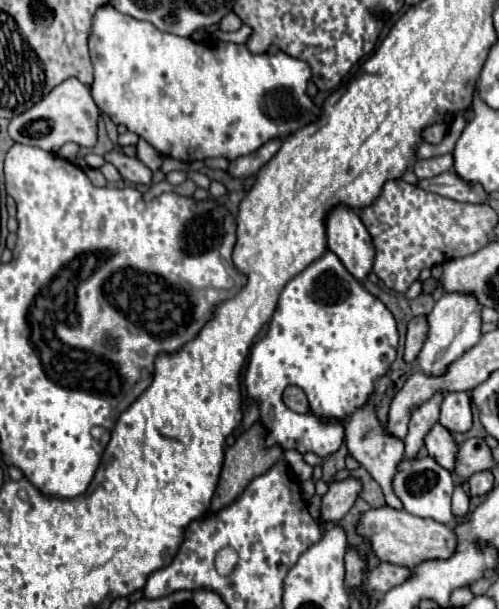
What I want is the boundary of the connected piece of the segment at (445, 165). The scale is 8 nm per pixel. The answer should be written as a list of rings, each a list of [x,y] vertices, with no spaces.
[[[443,154],[443,156],[435,156],[429,160],[419,160],[413,164],[413,172],[417,178],[433,178],[441,172],[447,172],[453,168],[453,154]]]

